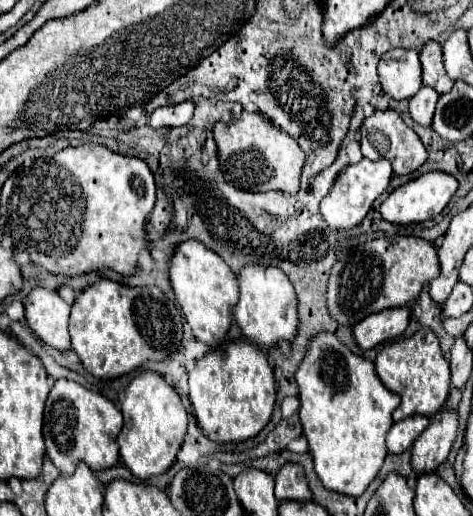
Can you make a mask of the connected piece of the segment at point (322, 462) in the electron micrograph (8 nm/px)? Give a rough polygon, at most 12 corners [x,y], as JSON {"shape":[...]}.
{"shape":[[320,332],[294,378],[318,478],[360,496],[398,394]]}

